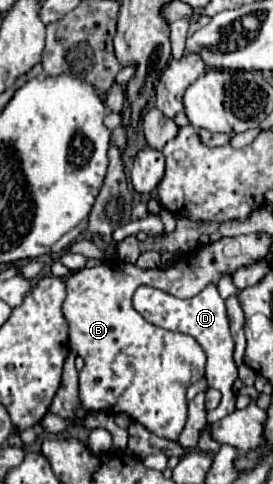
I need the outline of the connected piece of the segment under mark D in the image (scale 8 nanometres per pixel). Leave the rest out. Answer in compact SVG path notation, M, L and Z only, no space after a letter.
M210 284L208 288L204 288L200 292L200 296L182 300L182 298L174 298L162 290L156 290L152 286L140 286L134 294L134 308L152 324L166 328L166 330L178 330L184 334L190 334L206 352L206 380L210 388L216 388L222 392L222 402L218 404L218 408L210 410L206 414L206 428L202 430L202 436L198 440L198 448L202 452L212 452L216 454L220 450L220 444L212 438L210 434L210 426L218 420L222 420L226 414L236 410L236 392L234 392L234 382L238 378L238 368L234 364L234 340L230 336L230 328L228 328L228 316L226 316L226 306L224 300L218 294L218 288L214 284Z

